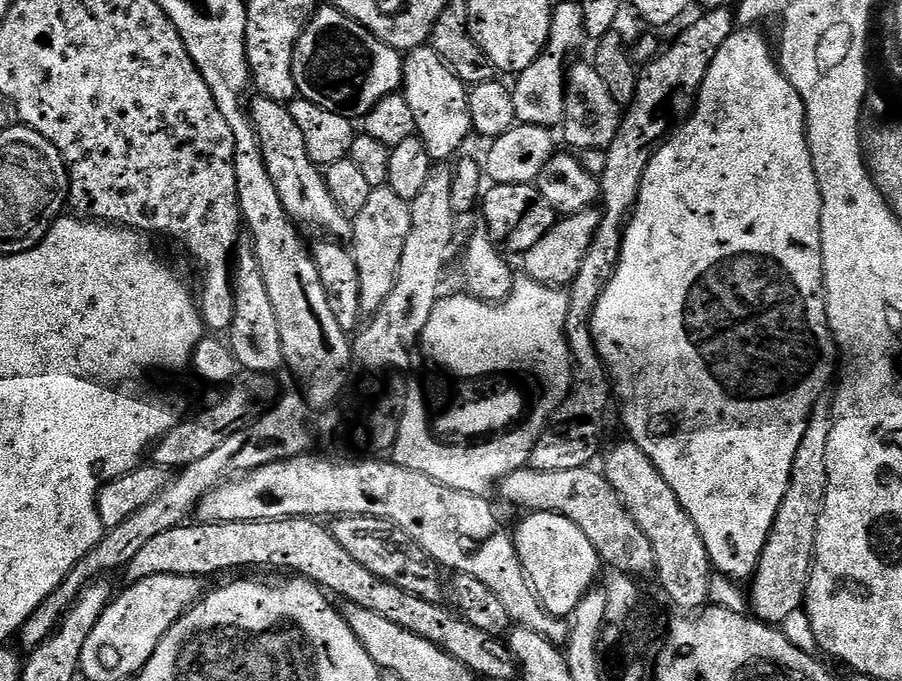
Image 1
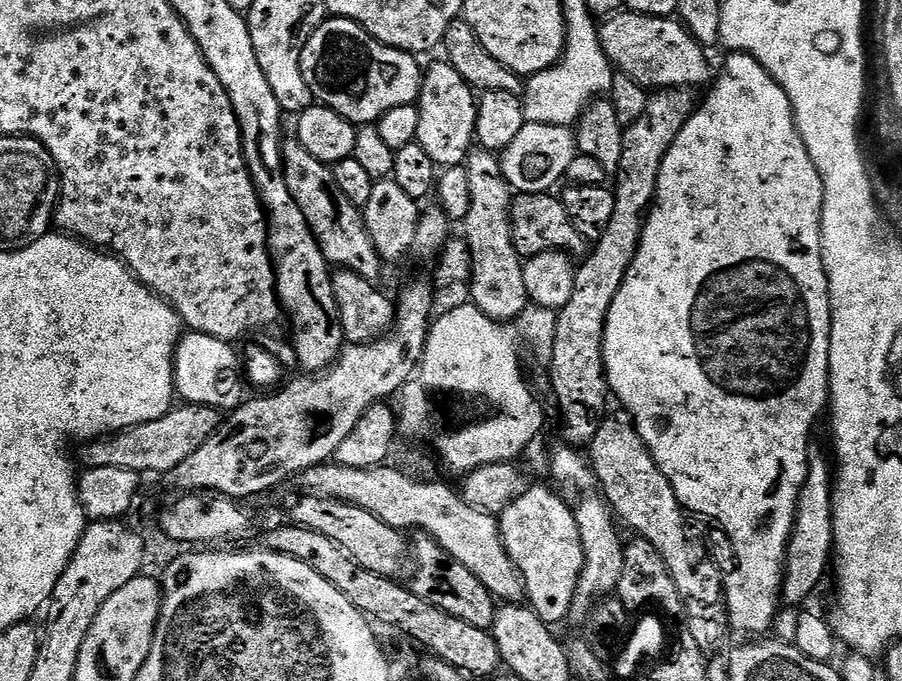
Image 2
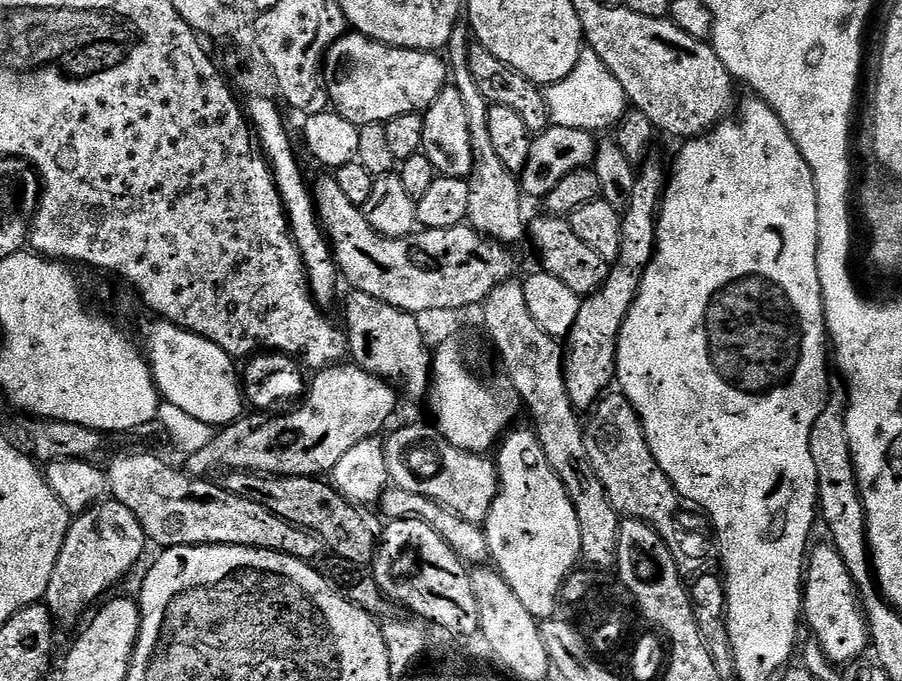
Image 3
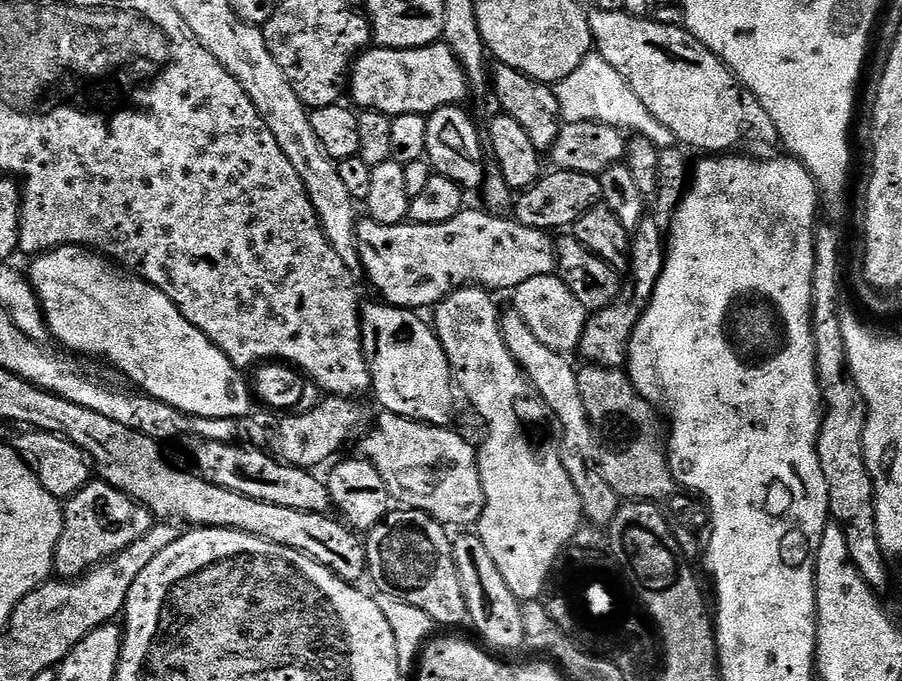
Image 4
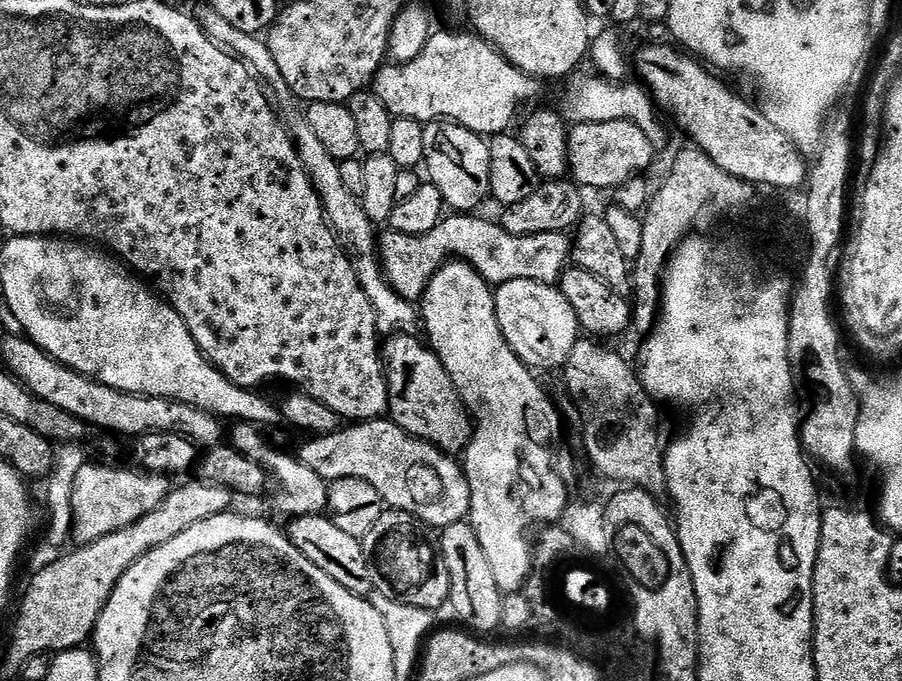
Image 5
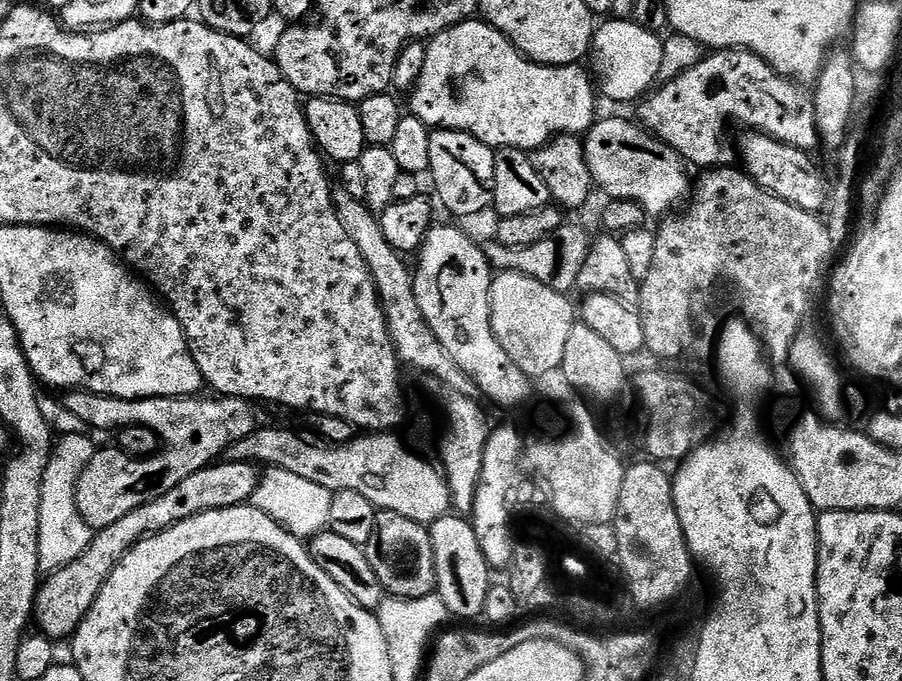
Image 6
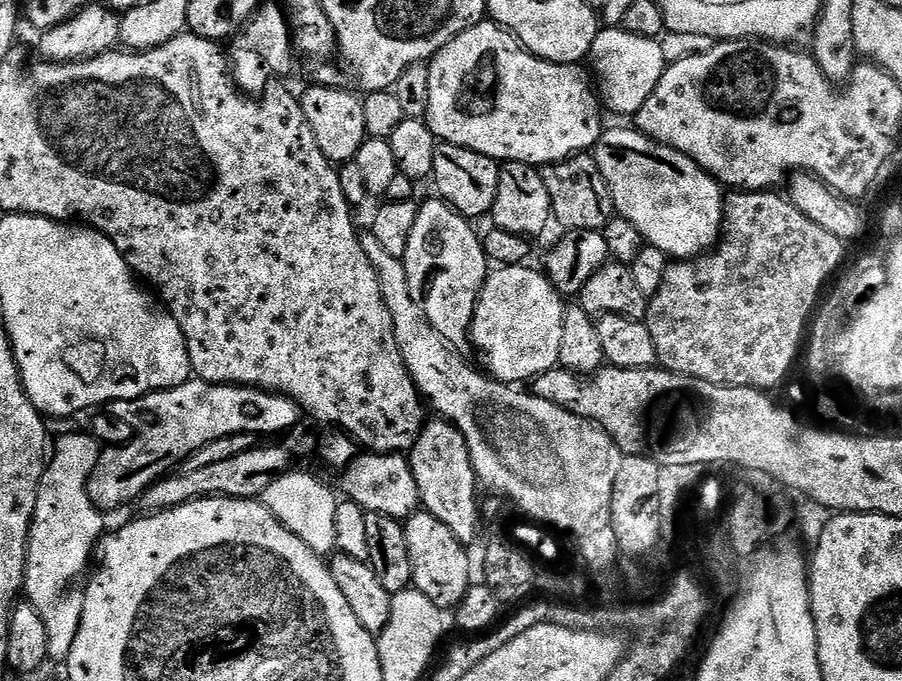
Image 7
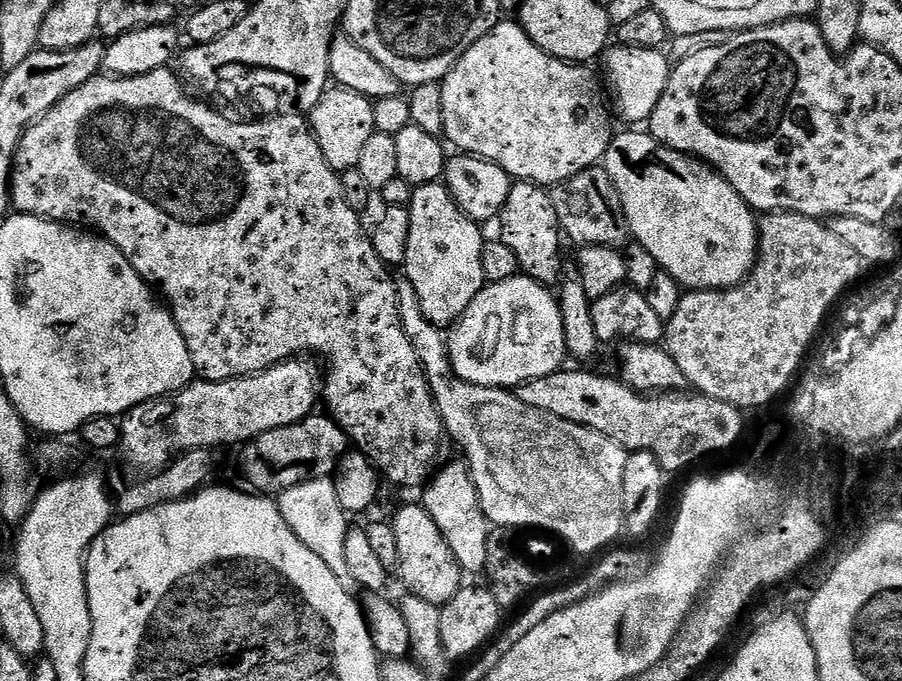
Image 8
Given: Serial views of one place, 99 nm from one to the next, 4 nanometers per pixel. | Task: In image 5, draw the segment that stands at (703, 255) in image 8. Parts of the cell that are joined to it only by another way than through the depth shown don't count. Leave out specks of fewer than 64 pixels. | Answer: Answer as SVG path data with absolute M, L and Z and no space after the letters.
M630 121L573 123L568 134L568 170L571 179L585 189L621 189L632 177L647 173L652 155L650 139Z

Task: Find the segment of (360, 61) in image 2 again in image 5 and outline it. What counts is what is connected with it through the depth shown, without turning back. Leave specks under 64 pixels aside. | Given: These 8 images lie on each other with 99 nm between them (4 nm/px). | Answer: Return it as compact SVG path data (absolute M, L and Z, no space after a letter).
M433 31L432 37L426 42L422 54L408 64L395 62L385 63L376 74L374 91L396 118L410 118L421 122L433 120L453 120L478 132L485 138L498 136L509 131L508 128L516 120L516 111L523 100L528 100L536 92L537 81L533 77L519 72L497 48L493 48L487 40L468 32Z

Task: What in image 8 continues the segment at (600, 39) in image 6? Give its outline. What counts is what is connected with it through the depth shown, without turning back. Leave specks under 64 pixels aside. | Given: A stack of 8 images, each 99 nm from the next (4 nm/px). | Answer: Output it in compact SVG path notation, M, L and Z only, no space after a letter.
M616 44L603 53L603 60L606 74L604 82L613 100L615 115L630 122L649 121L654 106L657 105L658 100L665 92L668 79L671 76L672 64L669 57L657 48Z

